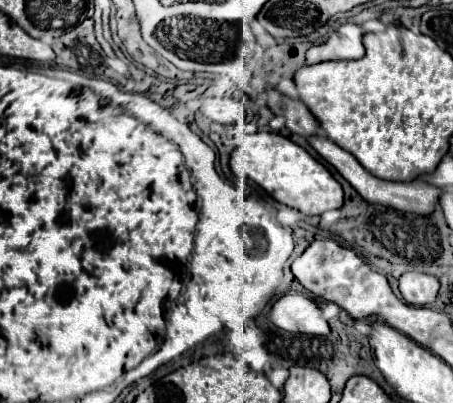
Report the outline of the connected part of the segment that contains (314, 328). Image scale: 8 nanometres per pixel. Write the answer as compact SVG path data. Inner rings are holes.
M293 293L293 295L285 295L279 301L275 301L269 319L291 333L307 333L307 335L329 335L331 327L325 321L325 317L321 315L321 311L315 301L311 301L305 295Z

